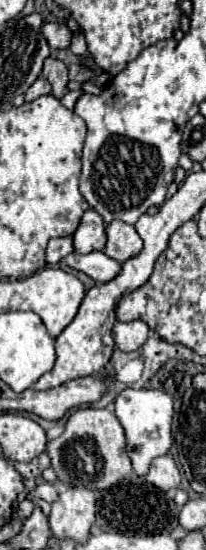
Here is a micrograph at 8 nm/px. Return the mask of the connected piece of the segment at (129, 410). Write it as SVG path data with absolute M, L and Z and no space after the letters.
M124 389L116 401L116 417L126 431L126 451L132 459L132 467L138 475L146 475L152 459L166 455L172 447L172 419L174 414L173 399L158 389Z

